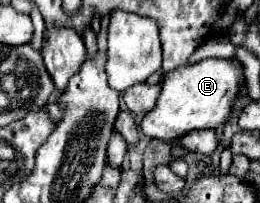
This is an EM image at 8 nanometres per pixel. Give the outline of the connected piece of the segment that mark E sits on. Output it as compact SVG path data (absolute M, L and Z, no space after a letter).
M204 59L196 65L184 65L172 73L166 73L154 109L148 111L140 123L142 133L158 141L172 143L196 129L216 129L232 115L230 103L238 97L240 77L242 63L238 59Z

